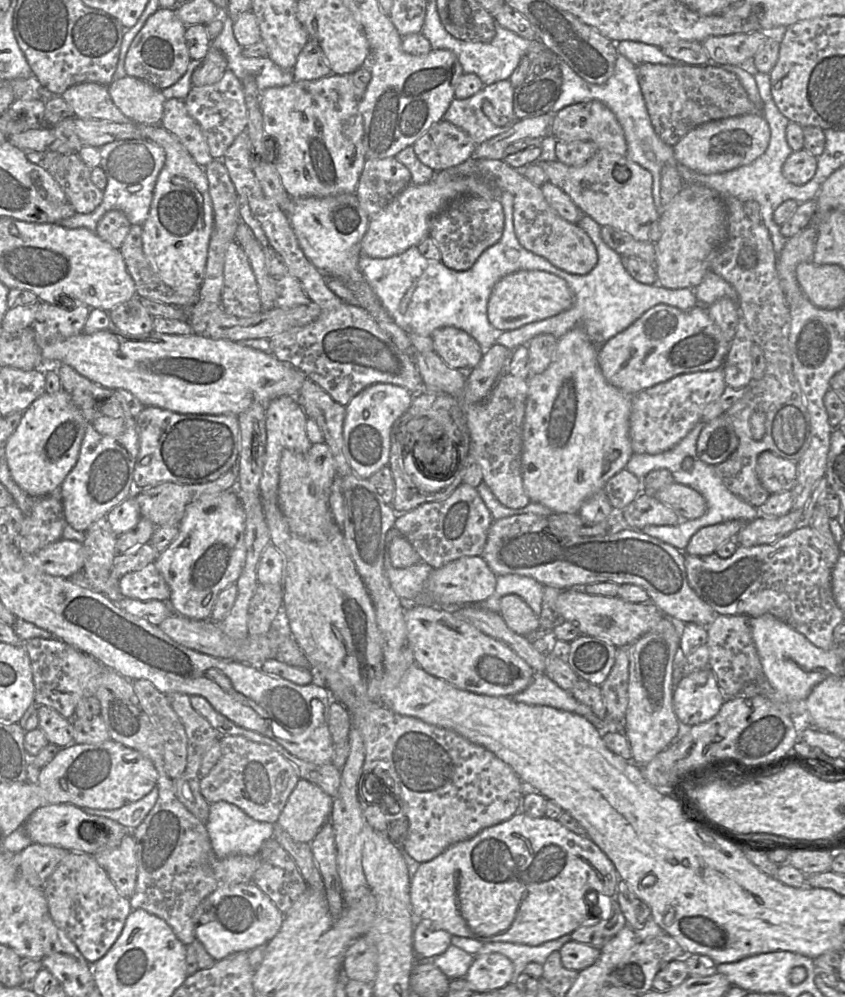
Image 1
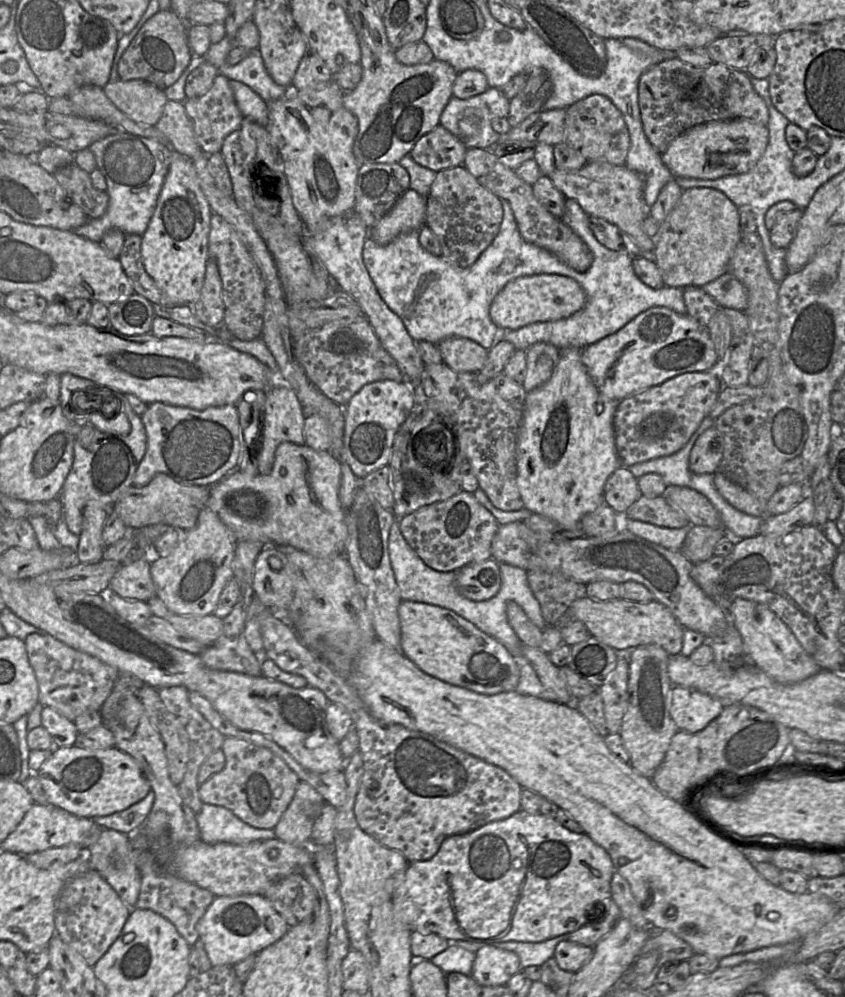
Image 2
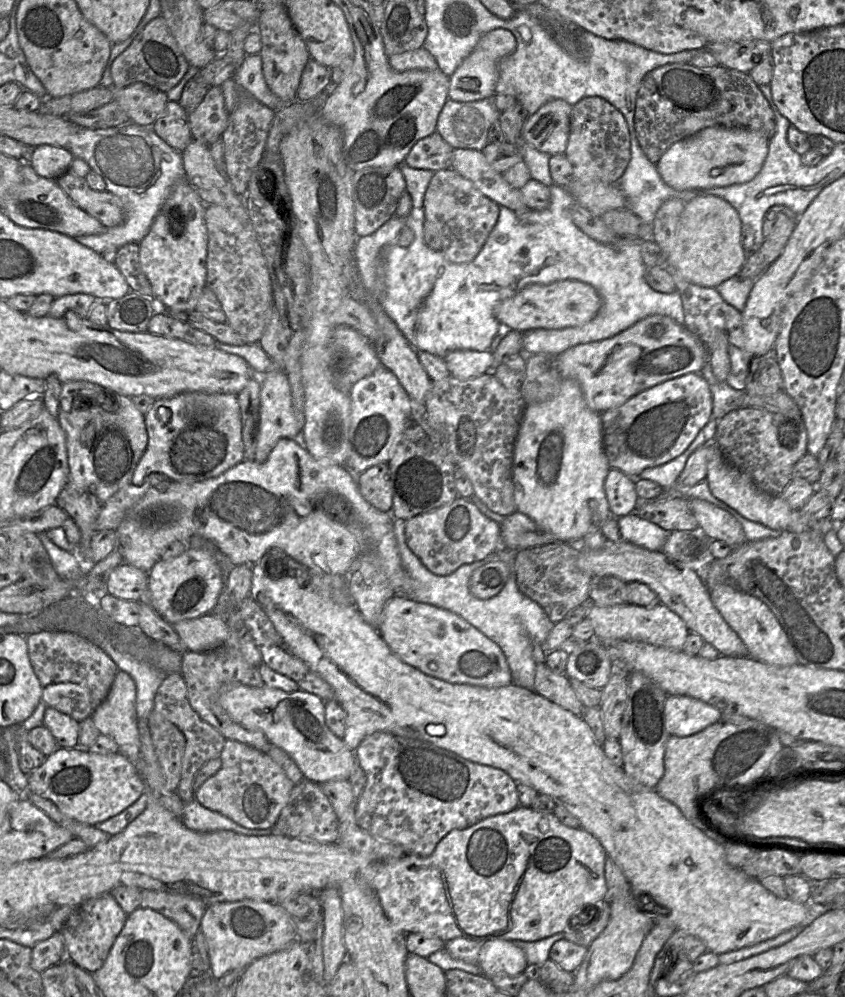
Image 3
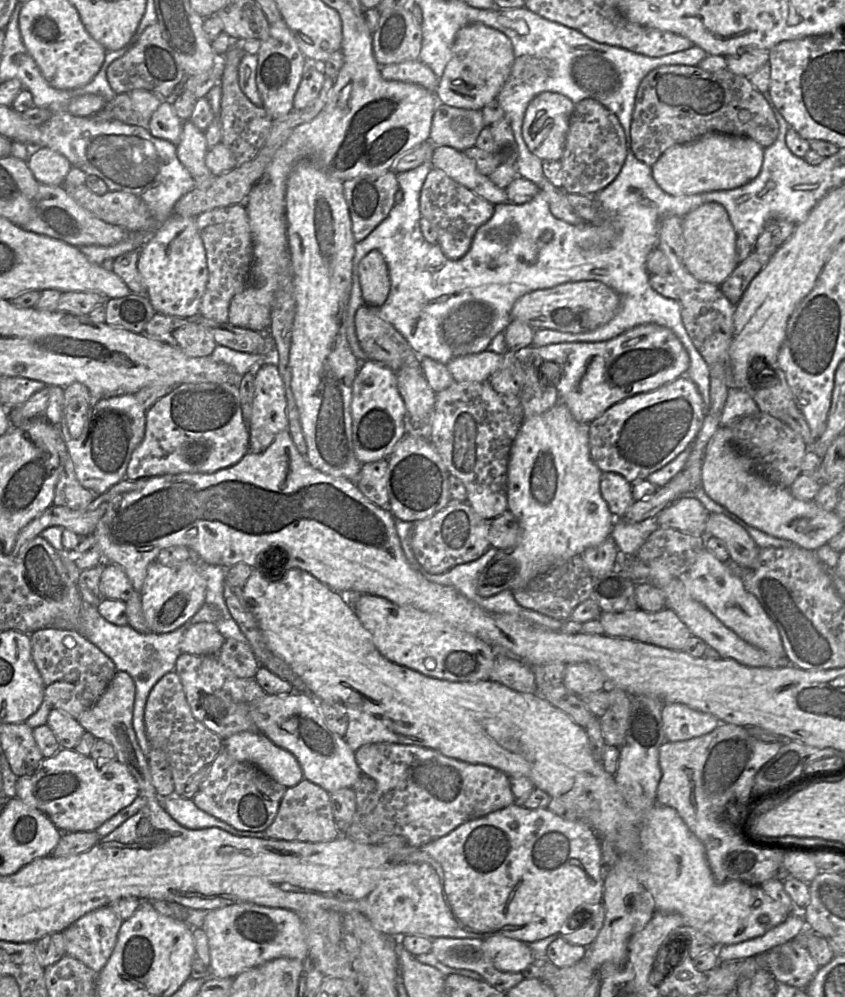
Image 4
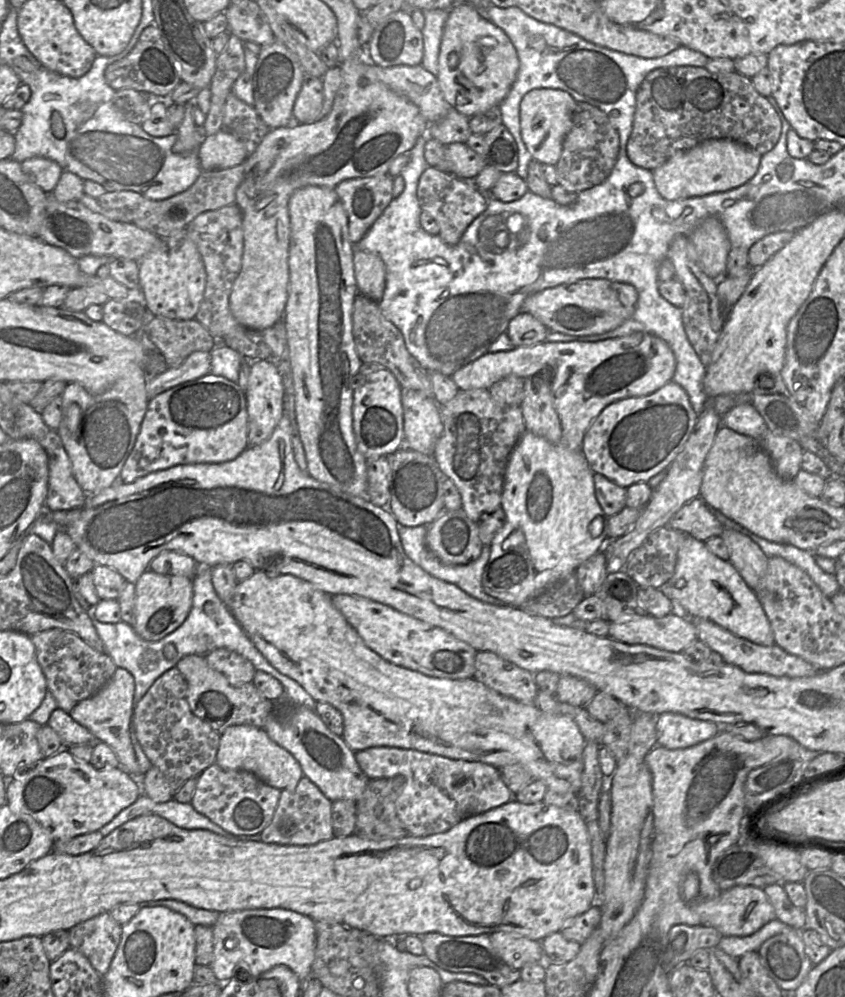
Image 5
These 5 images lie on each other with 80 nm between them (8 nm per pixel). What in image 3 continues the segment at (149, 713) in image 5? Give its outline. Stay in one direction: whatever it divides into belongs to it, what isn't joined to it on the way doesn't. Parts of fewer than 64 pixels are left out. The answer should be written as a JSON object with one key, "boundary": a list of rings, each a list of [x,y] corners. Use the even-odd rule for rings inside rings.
{"boundary":[[[179,672],[166,675],[156,691],[153,710],[175,724],[185,736],[186,745],[182,758],[181,777],[176,792],[184,802],[188,802],[195,797],[194,776],[208,760],[219,757],[226,738],[217,729],[201,719],[191,707],[187,698],[185,681]]]}

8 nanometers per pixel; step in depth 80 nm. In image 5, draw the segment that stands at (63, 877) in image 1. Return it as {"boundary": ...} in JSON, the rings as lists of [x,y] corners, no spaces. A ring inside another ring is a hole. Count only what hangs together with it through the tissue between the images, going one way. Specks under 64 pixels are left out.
{"boundary":[[[104,912],[77,924],[68,931],[70,947],[82,953],[94,969],[104,976],[120,943],[122,926],[113,919],[110,912]]]}

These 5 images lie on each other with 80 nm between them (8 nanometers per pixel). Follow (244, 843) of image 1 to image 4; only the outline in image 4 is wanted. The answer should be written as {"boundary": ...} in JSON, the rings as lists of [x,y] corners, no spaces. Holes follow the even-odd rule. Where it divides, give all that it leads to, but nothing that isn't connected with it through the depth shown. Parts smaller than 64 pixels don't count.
{"boundary":[[[170,796],[162,799],[162,806],[169,816],[183,827],[202,829],[216,827],[240,837],[263,838],[264,831],[238,830],[226,822],[199,809],[193,799],[180,796]]]}

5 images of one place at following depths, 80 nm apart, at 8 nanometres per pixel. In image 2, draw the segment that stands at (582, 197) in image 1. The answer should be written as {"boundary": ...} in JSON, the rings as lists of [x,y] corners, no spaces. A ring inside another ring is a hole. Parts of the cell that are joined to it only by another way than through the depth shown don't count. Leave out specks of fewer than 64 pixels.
{"boundary":[[[592,161],[576,171],[555,168],[548,177],[566,198],[576,200],[588,215],[601,217],[615,224],[635,241],[644,256],[652,256],[655,238],[648,236],[642,228],[642,222],[649,216],[650,208],[644,199],[645,176],[643,174],[630,170],[626,165]]]}

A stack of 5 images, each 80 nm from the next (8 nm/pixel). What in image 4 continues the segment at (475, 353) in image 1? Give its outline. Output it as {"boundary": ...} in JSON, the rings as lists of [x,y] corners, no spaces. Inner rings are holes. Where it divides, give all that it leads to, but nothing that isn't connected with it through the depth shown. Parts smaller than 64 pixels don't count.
{"boundary":[[[487,349],[476,354],[458,356],[447,364],[447,368],[455,382],[481,382],[489,380],[503,360],[503,354]]]}

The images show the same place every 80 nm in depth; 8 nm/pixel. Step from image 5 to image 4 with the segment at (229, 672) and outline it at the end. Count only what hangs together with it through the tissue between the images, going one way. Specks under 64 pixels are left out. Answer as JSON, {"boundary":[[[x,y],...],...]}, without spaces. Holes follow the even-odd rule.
{"boundary":[[[227,639],[217,653],[220,662],[241,678],[253,678],[260,666],[248,642]]]}

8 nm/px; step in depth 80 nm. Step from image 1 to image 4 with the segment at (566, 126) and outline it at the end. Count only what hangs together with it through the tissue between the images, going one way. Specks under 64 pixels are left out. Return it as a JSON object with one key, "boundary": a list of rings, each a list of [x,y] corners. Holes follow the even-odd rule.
{"boundary":[[[594,99],[575,104],[561,161],[562,189],[596,195],[619,174],[627,155],[626,137],[618,117]]]}

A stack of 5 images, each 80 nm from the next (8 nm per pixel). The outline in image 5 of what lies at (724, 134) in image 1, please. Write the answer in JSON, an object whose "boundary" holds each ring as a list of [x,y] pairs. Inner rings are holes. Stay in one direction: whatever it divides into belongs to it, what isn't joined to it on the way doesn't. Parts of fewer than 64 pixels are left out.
{"boundary":[[[708,139],[676,152],[652,171],[655,186],[666,200],[678,200],[725,192],[748,182],[759,168],[761,156],[756,151],[730,139]]]}

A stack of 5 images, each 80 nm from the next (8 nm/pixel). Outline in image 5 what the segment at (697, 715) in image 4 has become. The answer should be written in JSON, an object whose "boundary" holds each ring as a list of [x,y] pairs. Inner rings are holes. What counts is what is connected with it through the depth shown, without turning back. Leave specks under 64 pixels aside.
{"boundary":[[[663,713],[655,721],[657,746],[685,749],[709,740],[719,733],[714,722],[691,719],[675,713]]]}

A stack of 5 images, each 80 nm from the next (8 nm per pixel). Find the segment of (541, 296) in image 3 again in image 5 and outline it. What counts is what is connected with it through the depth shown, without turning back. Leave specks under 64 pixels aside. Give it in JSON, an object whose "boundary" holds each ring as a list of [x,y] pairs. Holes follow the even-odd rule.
{"boundary":[[[600,278],[583,279],[530,295],[523,302],[521,311],[532,314],[549,331],[589,336],[608,332],[623,324],[633,315],[637,301],[637,290],[631,284]]]}

